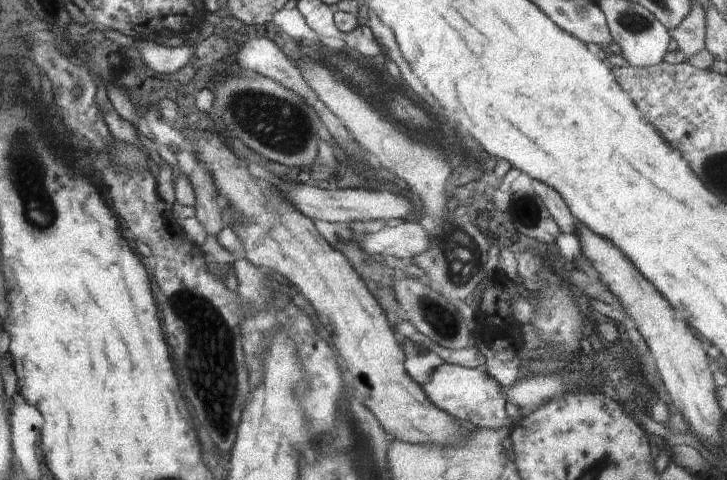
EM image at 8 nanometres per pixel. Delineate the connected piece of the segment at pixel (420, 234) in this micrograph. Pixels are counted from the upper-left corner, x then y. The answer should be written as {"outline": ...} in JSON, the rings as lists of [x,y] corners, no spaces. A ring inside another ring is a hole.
{"outline":[[[417,218],[384,224],[376,234],[362,236],[362,252],[382,254],[395,258],[412,258],[430,248],[430,234]]]}

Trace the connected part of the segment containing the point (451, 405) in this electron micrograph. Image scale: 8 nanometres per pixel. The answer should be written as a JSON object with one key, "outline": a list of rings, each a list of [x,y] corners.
{"outline":[[[444,363],[432,372],[430,381],[420,384],[420,388],[436,408],[440,408],[442,412],[450,414],[453,418],[468,420],[477,428],[492,428],[492,430],[510,428],[512,430],[516,424],[506,416],[507,400],[504,398],[501,385],[487,375],[483,368],[470,369]]]}

